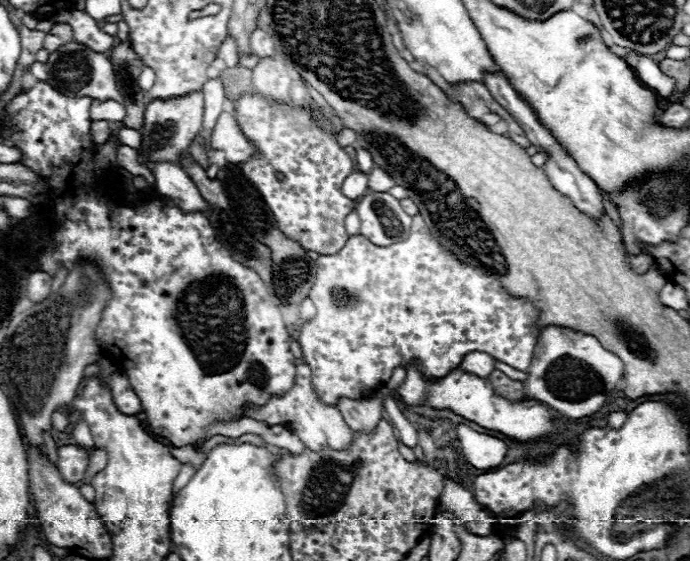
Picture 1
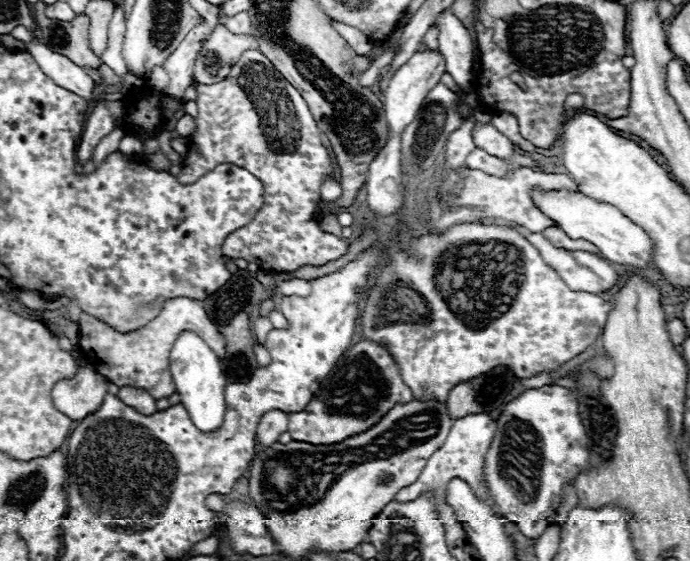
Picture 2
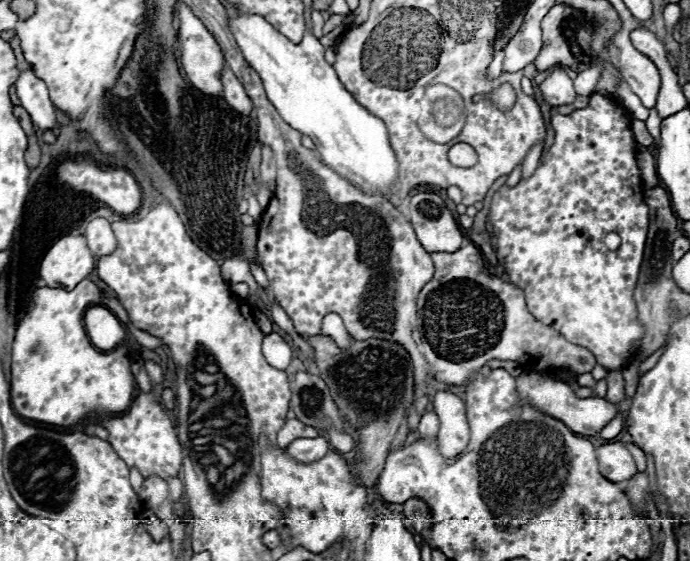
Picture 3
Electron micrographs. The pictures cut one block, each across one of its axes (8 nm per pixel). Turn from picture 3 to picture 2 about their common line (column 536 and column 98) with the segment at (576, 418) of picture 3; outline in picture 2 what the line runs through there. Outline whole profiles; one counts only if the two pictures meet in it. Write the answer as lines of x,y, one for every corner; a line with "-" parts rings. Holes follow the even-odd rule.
82,366
78,374
66,382
58,382
52,390
54,404
72,420
82,420
94,414
108,394
106,376
98,374
94,366

